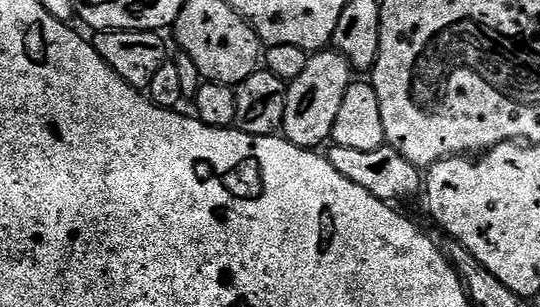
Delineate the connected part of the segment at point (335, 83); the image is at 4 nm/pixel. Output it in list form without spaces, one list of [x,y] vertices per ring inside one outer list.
[[[318,50],[310,56],[308,66],[300,78],[289,81],[286,90],[286,109],[281,131],[285,139],[297,148],[317,149],[318,144],[329,141],[334,135],[336,114],[340,114],[340,104],[352,82],[352,69],[346,57],[337,50]]]

